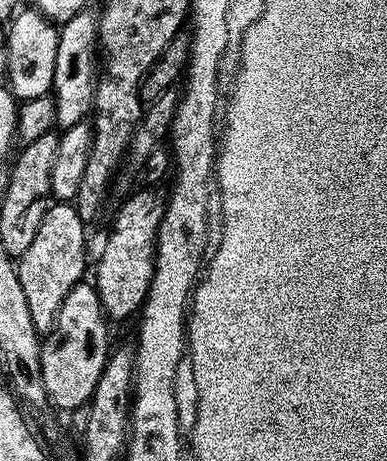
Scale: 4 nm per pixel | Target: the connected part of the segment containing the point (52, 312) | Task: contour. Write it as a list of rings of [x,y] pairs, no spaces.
[[[54,203],[36,231],[36,239],[28,246],[28,251],[17,258],[20,287],[28,299],[28,311],[32,314],[32,323],[36,323],[39,335],[45,335],[53,329],[68,291],[76,287],[86,273],[86,229],[87,222],[80,219],[72,203]]]

